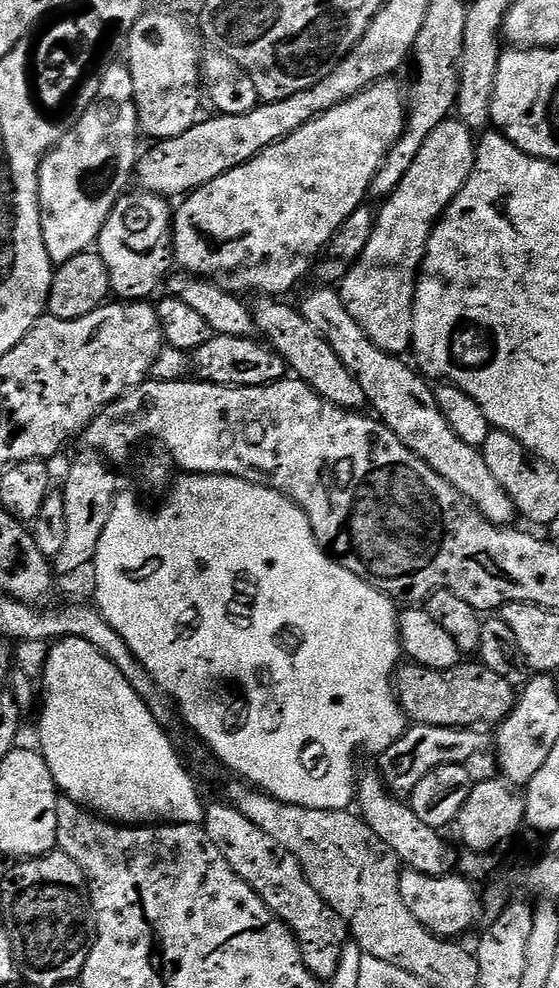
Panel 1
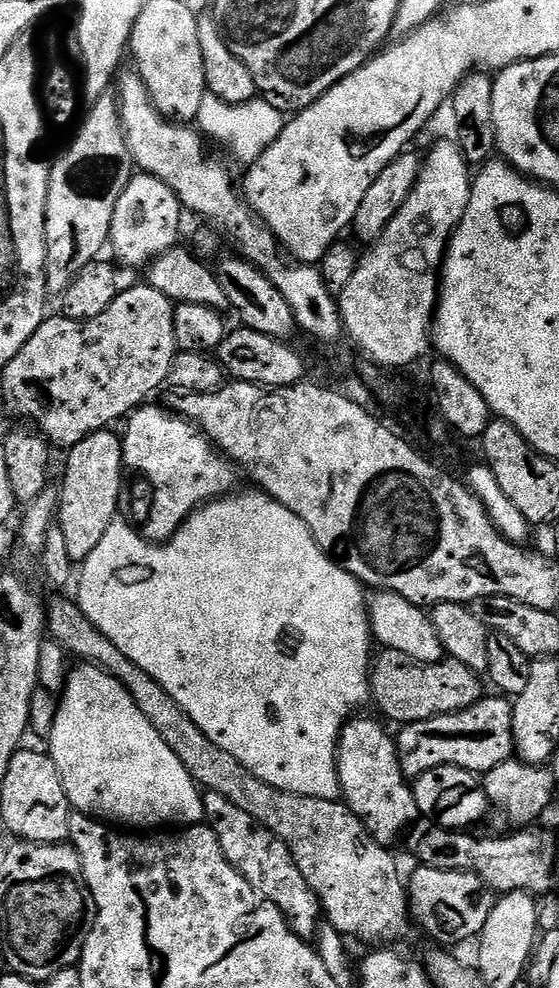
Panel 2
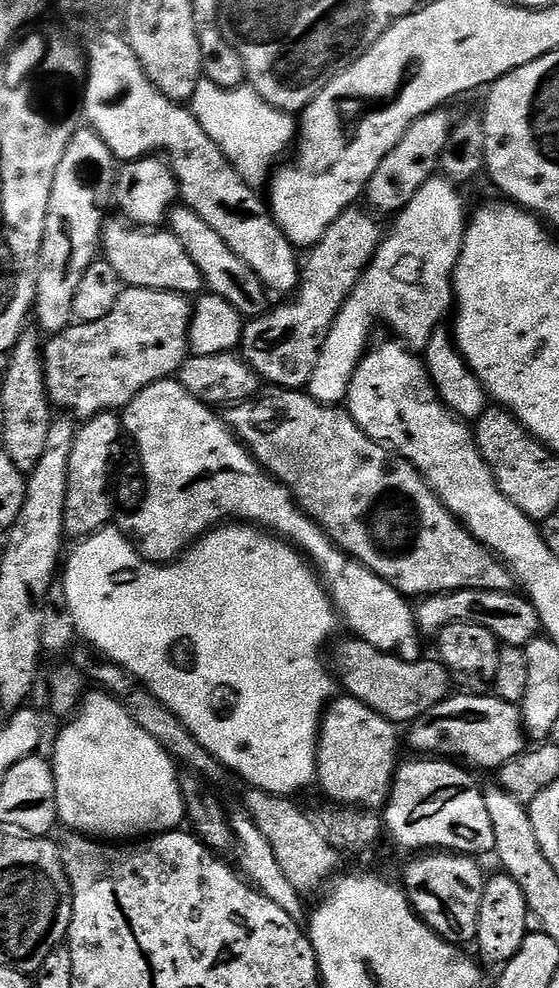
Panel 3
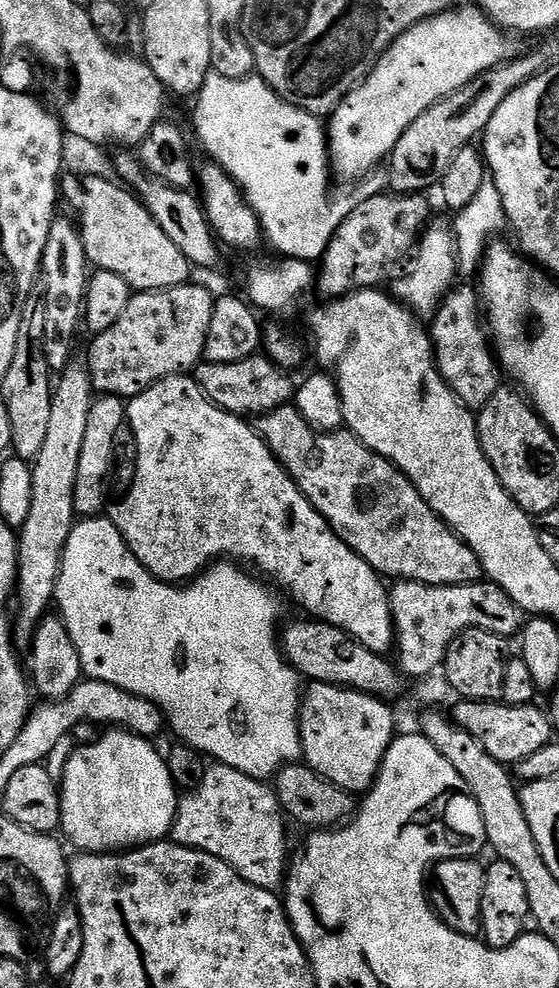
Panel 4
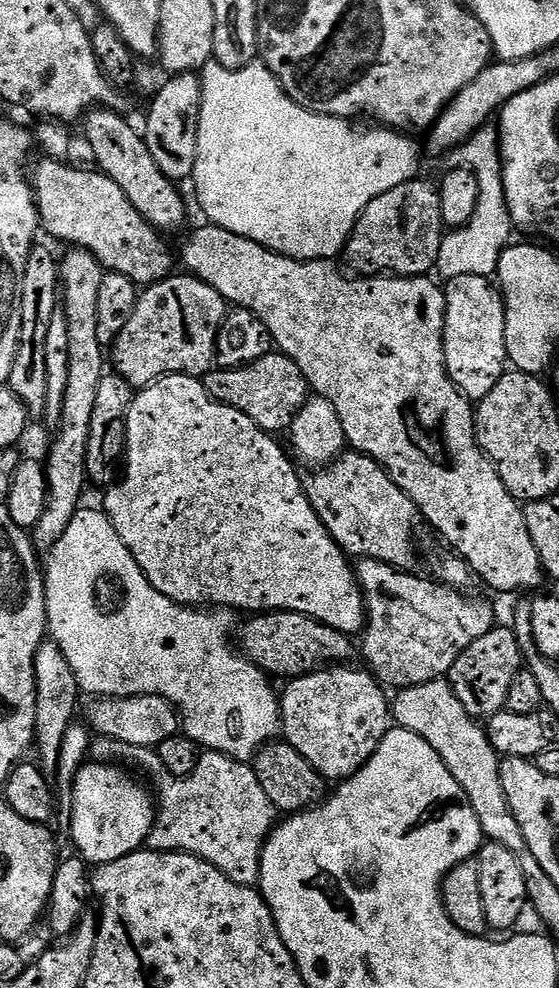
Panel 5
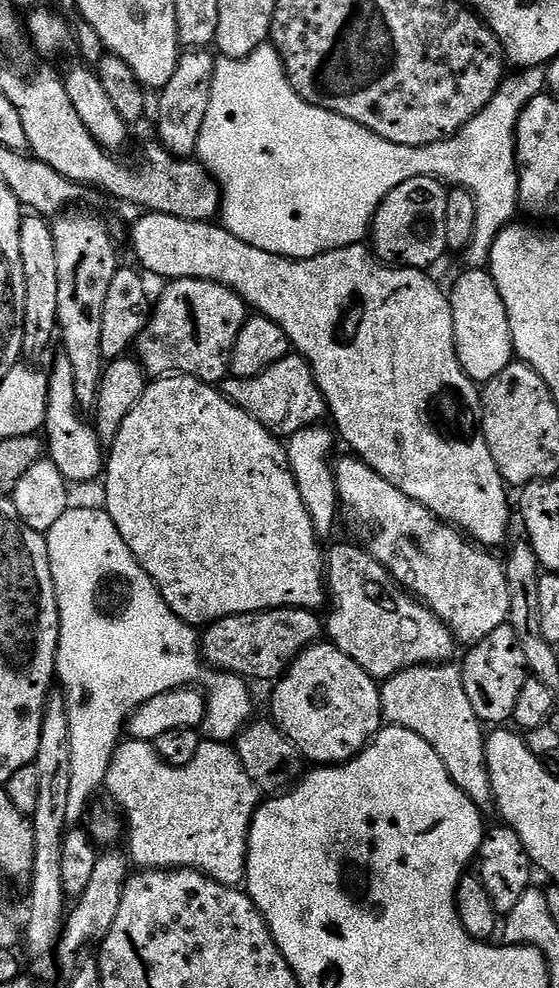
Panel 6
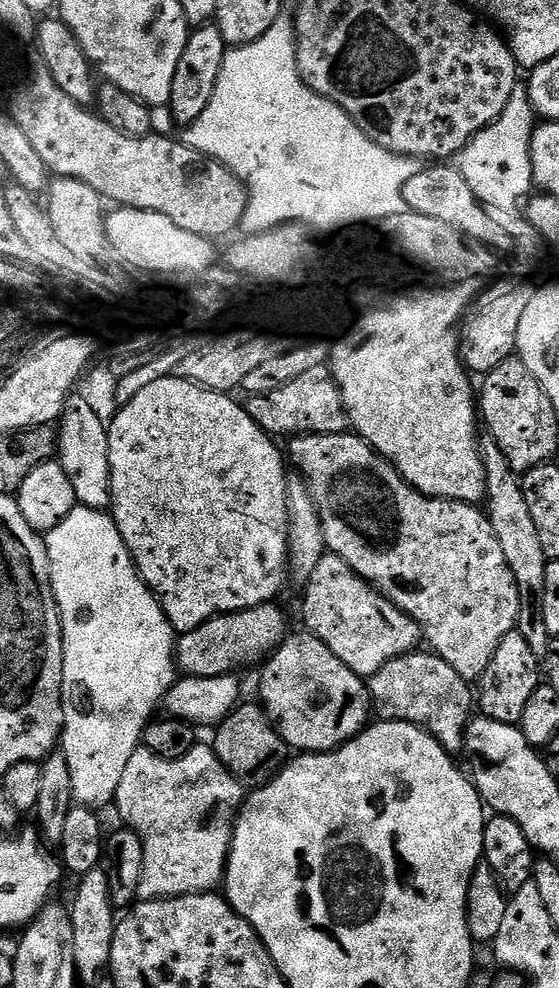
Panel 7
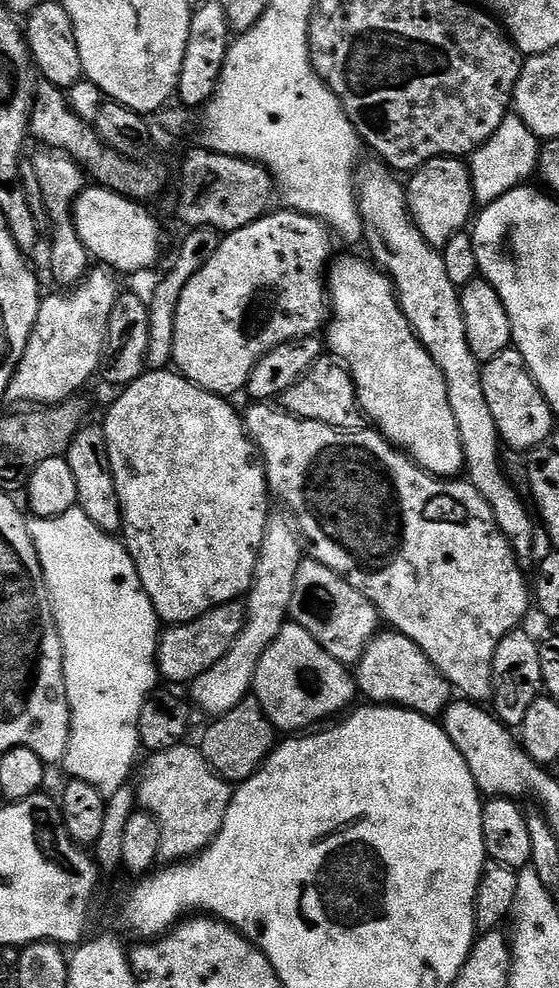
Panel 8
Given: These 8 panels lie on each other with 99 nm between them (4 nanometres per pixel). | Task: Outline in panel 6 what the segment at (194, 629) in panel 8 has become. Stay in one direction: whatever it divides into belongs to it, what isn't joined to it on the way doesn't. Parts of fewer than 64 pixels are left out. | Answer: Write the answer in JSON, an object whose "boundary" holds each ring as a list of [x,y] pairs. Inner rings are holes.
{"boundary":[[[271,608],[215,620],[203,629],[200,641],[202,659],[216,672],[233,672],[248,682],[275,682],[287,673],[293,660],[325,635],[325,625],[321,617],[319,620],[316,616],[319,615],[307,608]]]}

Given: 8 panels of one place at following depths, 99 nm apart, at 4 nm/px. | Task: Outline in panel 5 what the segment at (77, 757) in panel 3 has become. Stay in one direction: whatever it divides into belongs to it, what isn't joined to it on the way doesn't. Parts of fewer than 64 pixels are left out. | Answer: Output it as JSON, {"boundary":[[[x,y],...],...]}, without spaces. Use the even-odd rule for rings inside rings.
{"boundary":[[[112,762],[85,763],[72,785],[72,840],[80,859],[92,866],[118,862],[126,854],[141,851],[155,824],[157,805],[153,793],[135,784],[131,774],[120,768],[124,769]]]}

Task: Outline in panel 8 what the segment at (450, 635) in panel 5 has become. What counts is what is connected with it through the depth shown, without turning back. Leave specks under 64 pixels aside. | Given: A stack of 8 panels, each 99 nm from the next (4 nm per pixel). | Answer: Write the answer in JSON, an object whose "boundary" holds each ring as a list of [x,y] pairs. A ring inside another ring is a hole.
{"boundary":[[[311,558],[305,559],[298,570],[290,616],[320,643],[330,658],[345,666],[359,664],[366,646],[382,628],[380,613],[362,593],[354,590],[337,572]]]}

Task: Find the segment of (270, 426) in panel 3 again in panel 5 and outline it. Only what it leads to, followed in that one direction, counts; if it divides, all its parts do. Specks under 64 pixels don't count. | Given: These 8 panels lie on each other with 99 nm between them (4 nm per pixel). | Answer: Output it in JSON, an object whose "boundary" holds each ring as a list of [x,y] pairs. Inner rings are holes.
{"boundary":[[[355,450],[345,451],[331,464],[321,467],[312,477],[307,477],[308,501],[314,506],[320,521],[336,540],[339,548],[352,558],[377,560],[401,570],[411,569],[416,560],[416,504],[390,478],[388,471],[374,458],[363,456]]]}

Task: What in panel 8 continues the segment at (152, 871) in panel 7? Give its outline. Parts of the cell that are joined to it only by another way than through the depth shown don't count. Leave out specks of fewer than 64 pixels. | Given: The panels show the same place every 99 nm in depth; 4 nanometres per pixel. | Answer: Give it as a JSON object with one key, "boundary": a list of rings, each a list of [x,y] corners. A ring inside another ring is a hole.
{"boundary":[[[183,744],[168,751],[153,753],[137,787],[137,801],[159,824],[162,842],[160,857],[173,864],[199,855],[212,843],[232,803],[231,785],[212,771],[199,747]]]}

